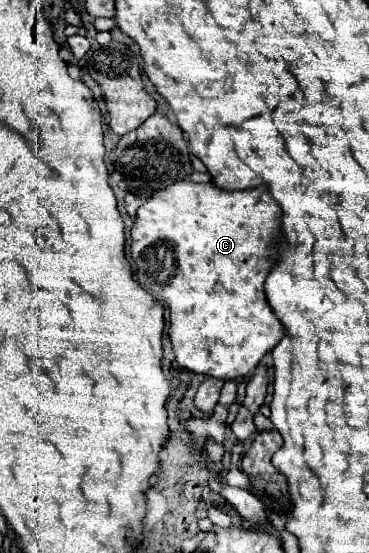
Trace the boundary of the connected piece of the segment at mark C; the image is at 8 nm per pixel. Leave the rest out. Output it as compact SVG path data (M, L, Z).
M180 180L174 182L158 192L154 192L146 204L142 204L136 210L134 216L134 226L130 230L132 234L132 258L136 262L138 268L138 282L150 290L156 298L164 300L166 304L170 302L170 340L174 346L174 354L176 354L176 362L196 374L204 374L204 376L212 376L212 378L220 378L220 380L240 380L240 378L248 378L254 374L254 368L258 366L258 362L264 358L264 354L268 354L278 340L282 340L282 326L278 324L278 318L274 318L274 314L270 312L270 306L266 304L266 296L264 296L264 278L268 276L268 270L272 266L272 258L274 258L274 244L278 242L278 232L280 232L280 204L270 196L270 192L266 192L266 188L256 188L256 190L220 190L216 188L212 182L210 184L196 184L190 180Z

